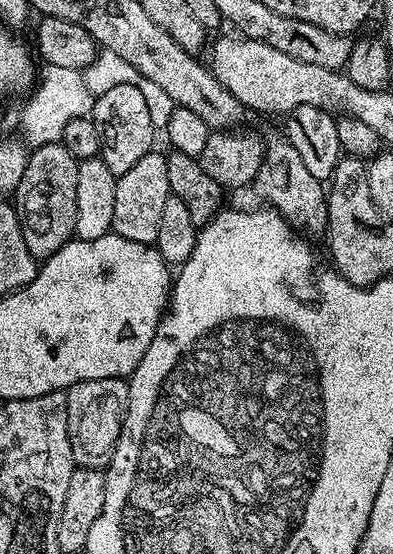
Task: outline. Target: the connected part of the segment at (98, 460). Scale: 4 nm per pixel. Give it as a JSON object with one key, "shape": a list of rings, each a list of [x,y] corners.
{"shape":[[[87,379],[67,390],[67,431],[71,439],[74,466],[104,470],[113,458],[119,443],[121,424],[125,422],[125,407],[129,404],[128,380]]]}

